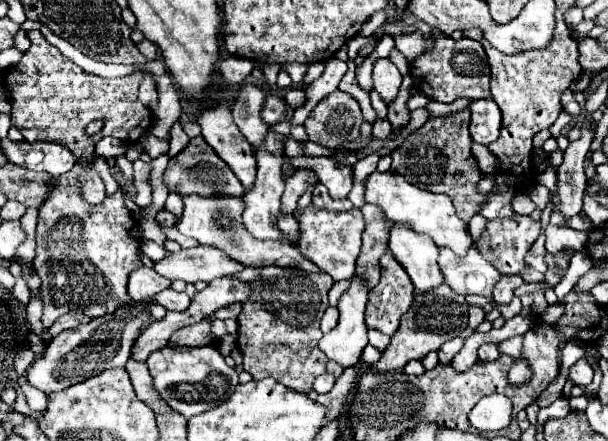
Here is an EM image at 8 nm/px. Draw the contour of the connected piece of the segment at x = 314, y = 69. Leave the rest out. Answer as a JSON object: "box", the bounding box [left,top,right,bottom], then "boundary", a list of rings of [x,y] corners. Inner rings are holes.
{"box":[301,62,325,88],"boundary":[[[317,62],[317,63],[309,64],[307,73],[303,81],[301,82],[301,86],[305,88],[309,84],[311,84],[315,79],[319,78],[321,74],[323,73],[324,68],[325,68],[324,62]]]}

